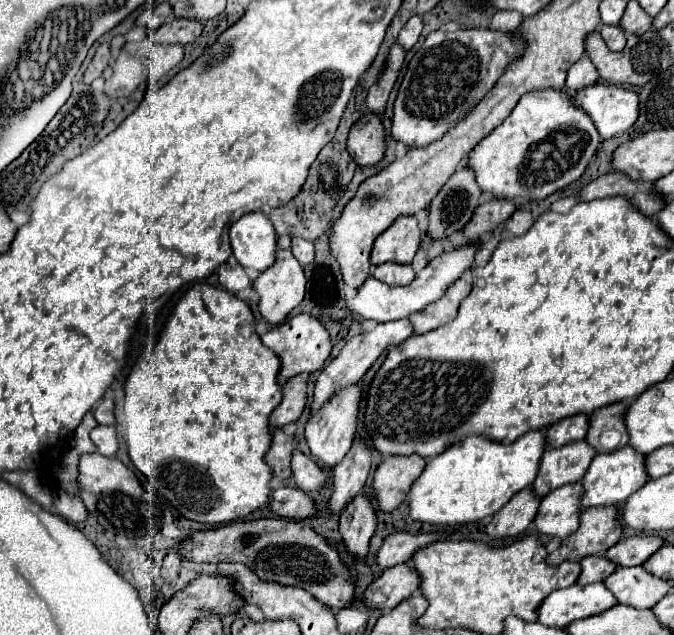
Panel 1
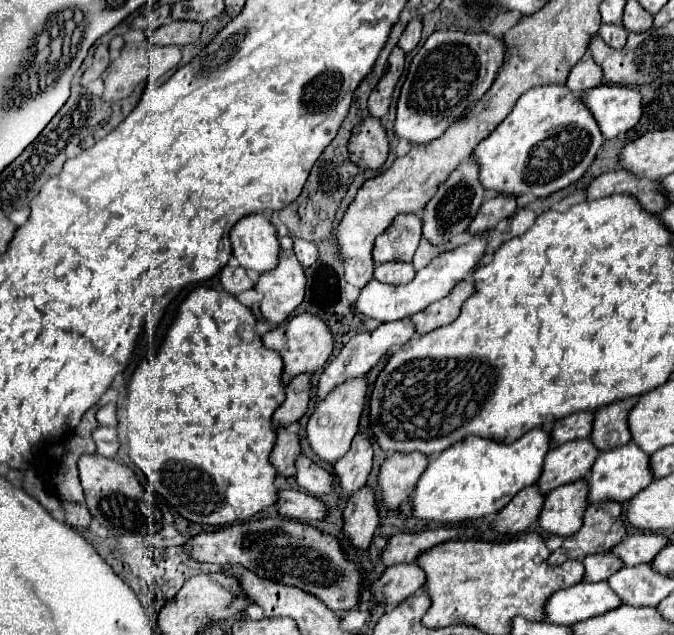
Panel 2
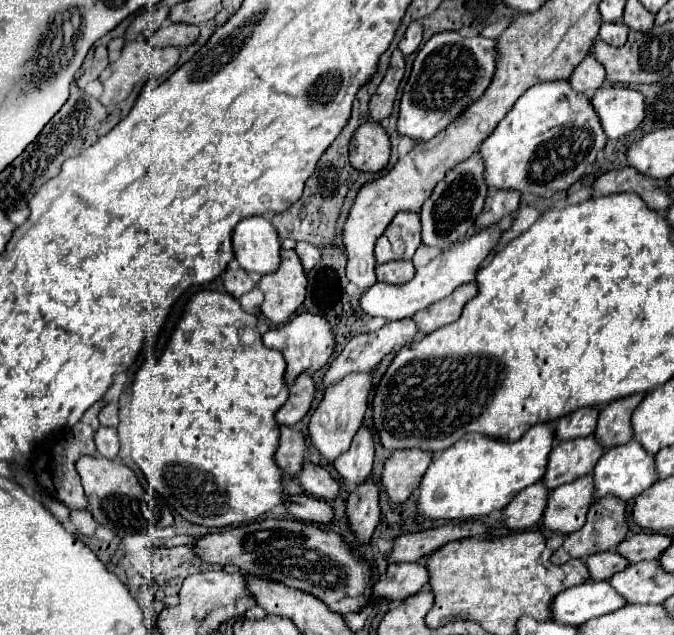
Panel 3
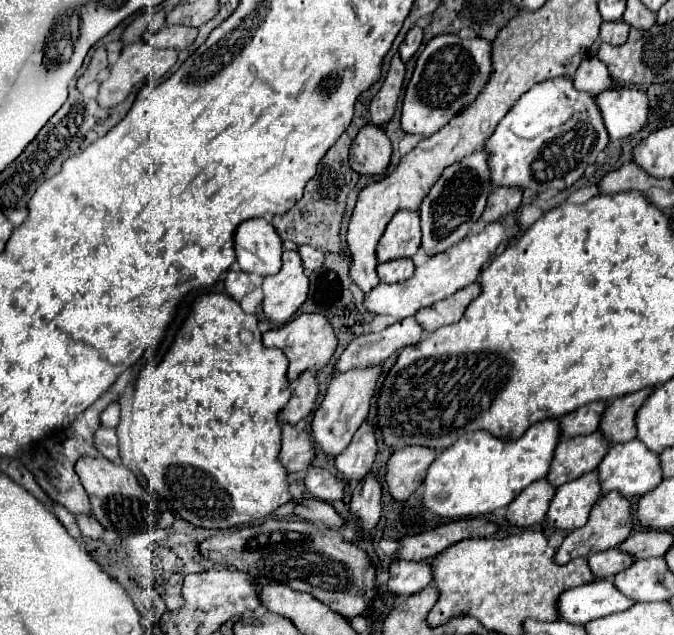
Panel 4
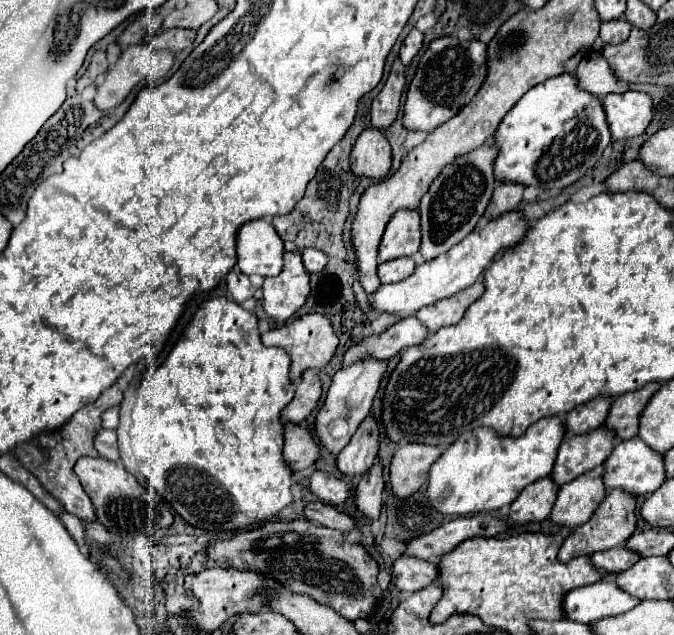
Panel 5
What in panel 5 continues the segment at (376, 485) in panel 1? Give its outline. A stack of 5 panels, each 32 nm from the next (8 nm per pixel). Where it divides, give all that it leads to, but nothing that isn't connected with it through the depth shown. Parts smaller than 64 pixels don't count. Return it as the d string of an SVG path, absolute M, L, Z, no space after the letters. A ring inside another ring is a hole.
M402 444L390 462L390 486L396 498L408 498L428 480L432 462L442 448L426 444Z

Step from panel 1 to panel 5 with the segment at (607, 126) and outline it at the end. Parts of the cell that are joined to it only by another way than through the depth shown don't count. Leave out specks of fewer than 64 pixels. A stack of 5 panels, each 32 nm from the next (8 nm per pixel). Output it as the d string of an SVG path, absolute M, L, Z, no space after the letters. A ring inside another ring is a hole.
M628 90L624 94L606 94L600 102L614 140L642 134L652 120L652 100L646 92Z

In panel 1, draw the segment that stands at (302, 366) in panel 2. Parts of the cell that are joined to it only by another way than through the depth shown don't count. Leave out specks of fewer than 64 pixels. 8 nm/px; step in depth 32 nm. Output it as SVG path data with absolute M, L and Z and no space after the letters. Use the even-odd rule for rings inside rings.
M298 314L298 316L290 318L288 322L272 328L270 332L266 332L260 338L268 348L272 348L276 352L276 356L280 356L280 364L282 364L280 372L278 372L278 384L280 386L284 382L288 382L292 376L310 374L310 372L320 370L324 366L326 358L330 356L330 350L332 350L332 342L330 342L330 336L324 330L324 326L308 314Z

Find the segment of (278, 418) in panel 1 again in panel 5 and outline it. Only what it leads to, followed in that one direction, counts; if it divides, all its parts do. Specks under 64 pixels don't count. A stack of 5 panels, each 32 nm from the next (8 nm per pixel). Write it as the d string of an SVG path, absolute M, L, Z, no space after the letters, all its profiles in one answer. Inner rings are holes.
M306 370L302 374L300 386L296 388L294 398L290 400L290 404L282 410L282 422L292 422L298 424L304 418L310 416L310 412L316 408L318 400L322 394L322 384L320 378L314 374L314 370Z

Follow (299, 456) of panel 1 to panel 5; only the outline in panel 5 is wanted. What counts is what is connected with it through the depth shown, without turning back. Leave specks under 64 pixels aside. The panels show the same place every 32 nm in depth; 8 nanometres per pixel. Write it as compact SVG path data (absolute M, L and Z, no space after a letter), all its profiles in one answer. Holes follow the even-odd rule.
M314 470L308 478L308 488L312 494L316 494L322 502L328 504L340 504L348 498L348 484L330 476L328 472L322 470Z

